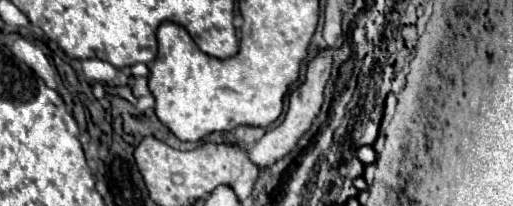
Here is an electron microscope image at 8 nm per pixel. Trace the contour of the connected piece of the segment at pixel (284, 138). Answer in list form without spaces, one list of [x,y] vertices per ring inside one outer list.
[[[322,46],[318,50],[318,54],[308,62],[308,70],[306,70],[306,80],[290,94],[290,102],[288,102],[288,112],[284,116],[284,122],[280,126],[276,126],[274,130],[268,130],[260,142],[248,150],[250,154],[250,160],[254,164],[258,164],[260,168],[266,168],[270,164],[274,164],[276,160],[280,160],[282,156],[286,156],[294,146],[296,142],[300,140],[300,136],[312,126],[314,118],[318,116],[320,112],[320,106],[322,106],[322,100],[324,100],[324,86],[326,86],[326,80],[330,76],[330,70],[332,70],[332,48],[328,46]]]

